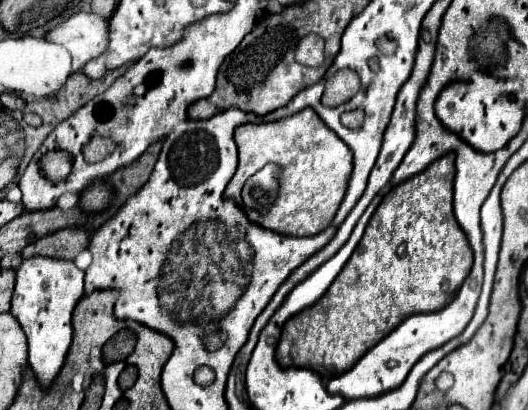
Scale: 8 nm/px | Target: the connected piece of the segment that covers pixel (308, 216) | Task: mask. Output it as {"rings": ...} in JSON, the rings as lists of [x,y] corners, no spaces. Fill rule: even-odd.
{"rings":[[[302,109],[292,117],[276,119],[270,123],[244,123],[236,127],[234,139],[238,145],[240,161],[236,175],[224,191],[224,199],[232,197],[238,207],[242,207],[240,191],[246,179],[266,163],[276,163],[280,167],[278,193],[272,197],[260,187],[254,187],[250,191],[252,199],[258,205],[268,207],[268,211],[246,213],[246,217],[264,229],[272,229],[276,233],[292,237],[314,235],[318,231],[324,231],[332,223],[348,187],[348,179],[352,173],[352,153],[348,151],[346,143],[342,143],[342,139],[338,139],[338,135],[330,131],[322,123],[322,119],[318,119],[314,109]]]}

